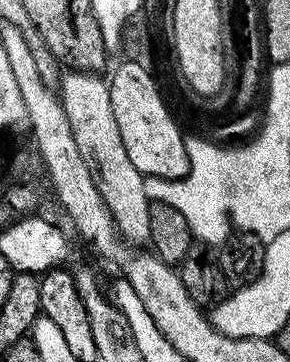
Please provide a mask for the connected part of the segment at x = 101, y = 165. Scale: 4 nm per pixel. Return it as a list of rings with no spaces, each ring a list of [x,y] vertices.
[[[97,72],[65,73],[59,78],[59,97],[67,112],[79,156],[83,156],[91,172],[95,188],[99,188],[99,196],[103,198],[103,204],[107,204],[118,234],[126,243],[148,243],[151,199],[145,191],[147,178],[135,168],[135,164],[131,164],[131,156],[127,156],[127,148],[123,148],[123,136],[119,136],[119,124],[115,124],[115,112],[111,108],[109,83]]]

